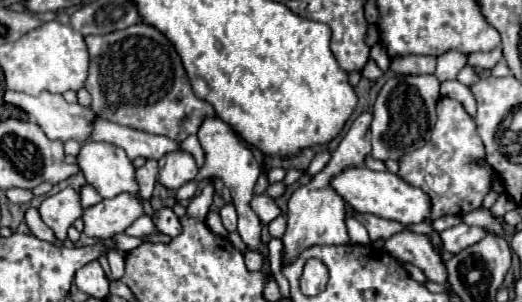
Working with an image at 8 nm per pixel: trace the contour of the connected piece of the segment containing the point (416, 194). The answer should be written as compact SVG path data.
M349 168L331 180L331 186L361 214L395 220L401 224L419 224L431 220L431 198L421 188L415 188L391 172L373 172L369 168Z

